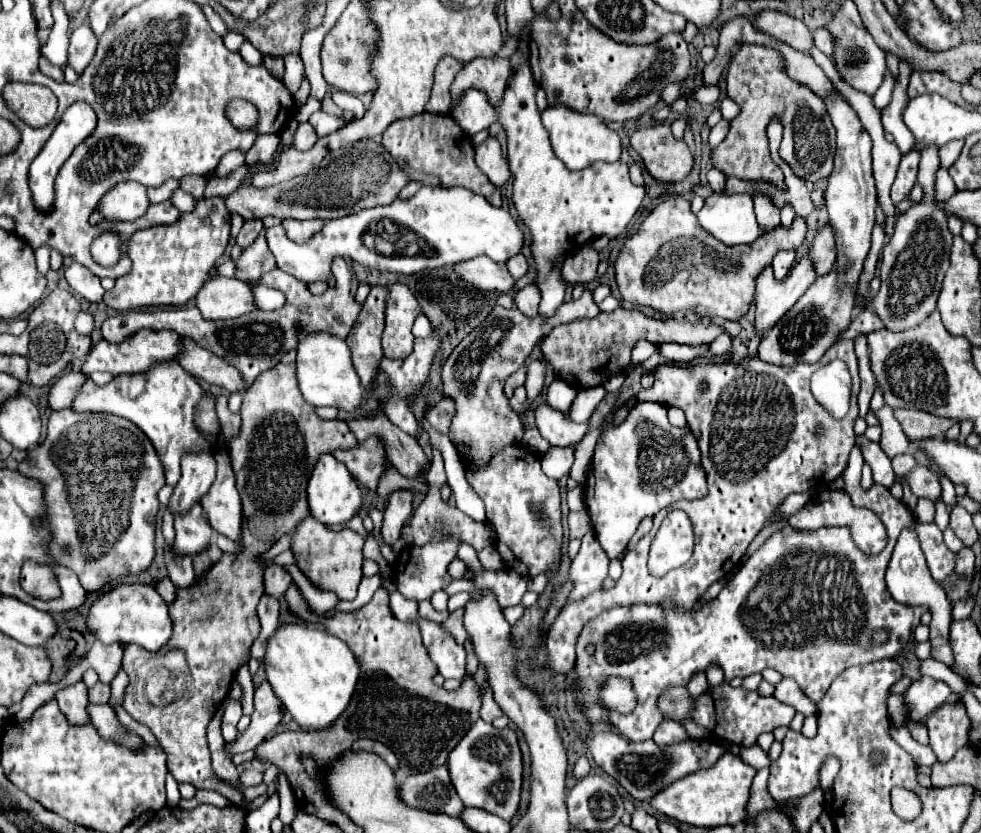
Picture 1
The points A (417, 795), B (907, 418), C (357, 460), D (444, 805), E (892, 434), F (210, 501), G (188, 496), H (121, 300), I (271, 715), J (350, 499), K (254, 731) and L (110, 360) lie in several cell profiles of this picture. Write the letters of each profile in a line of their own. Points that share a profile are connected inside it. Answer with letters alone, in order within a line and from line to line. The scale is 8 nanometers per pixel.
A D
B
C
E
F
G
H
I K
J
L

